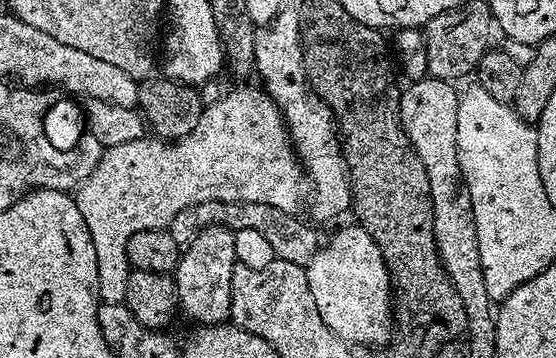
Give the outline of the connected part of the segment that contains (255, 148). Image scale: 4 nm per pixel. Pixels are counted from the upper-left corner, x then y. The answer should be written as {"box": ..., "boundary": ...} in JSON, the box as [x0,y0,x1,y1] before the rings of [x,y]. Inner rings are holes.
{"box":[74,86,302,304],"boundary":[[[256,86],[256,88],[236,88],[229,96],[224,96],[221,100],[214,101],[213,104],[209,103],[198,118],[198,126],[194,126],[194,130],[190,134],[183,136],[181,140],[165,142],[159,138],[145,138],[143,140],[135,140],[134,142],[122,142],[122,146],[105,148],[104,153],[100,156],[100,161],[98,161],[90,174],[90,178],[83,180],[79,188],[75,189],[74,192],[76,205],[78,210],[82,210],[82,218],[86,222],[86,230],[90,230],[90,238],[94,242],[94,254],[98,254],[98,290],[100,291],[101,301],[106,304],[124,303],[126,298],[126,282],[128,281],[128,273],[130,271],[130,265],[126,258],[126,242],[130,242],[130,238],[134,234],[138,234],[138,230],[167,229],[168,225],[174,222],[174,216],[182,214],[182,210],[186,210],[192,204],[201,204],[211,200],[226,202],[227,204],[262,202],[266,206],[274,206],[278,210],[295,213],[297,211],[296,207],[299,204],[301,207],[302,204],[300,180],[302,184],[301,163],[297,159],[292,140],[288,135],[288,128],[284,122],[283,114],[280,112],[279,106],[275,104],[271,97],[268,96],[268,93],[260,86]]]}

